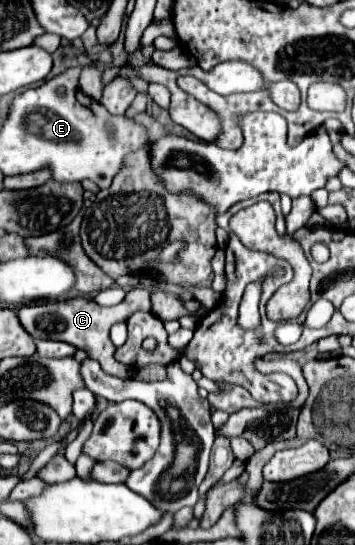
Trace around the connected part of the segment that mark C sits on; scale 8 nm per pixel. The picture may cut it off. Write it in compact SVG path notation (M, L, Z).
M135 287L135 289L127 291L127 297L119 305L113 305L113 307L97 305L89 297L75 297L75 299L67 299L67 301L29 303L29 305L23 305L17 309L17 319L33 339L53 339L53 341L71 343L77 349L87 351L91 359L99 361L105 373L127 379L127 377L131 377L131 371L127 365L123 365L115 359L115 345L109 339L109 329L115 323L127 321L137 311L151 311L149 293L143 287Z

